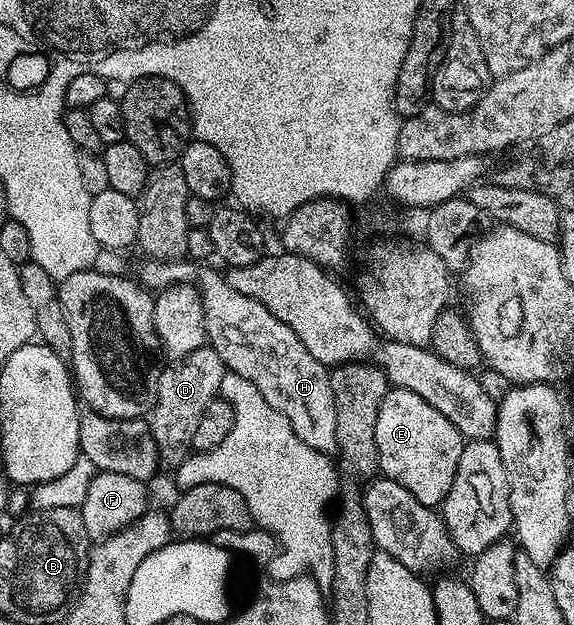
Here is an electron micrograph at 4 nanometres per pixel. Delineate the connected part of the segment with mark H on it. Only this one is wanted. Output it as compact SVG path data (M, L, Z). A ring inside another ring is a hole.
M147 258L144 261L137 275L138 283L144 288L162 290L172 284L194 284L199 289L209 347L217 350L224 369L253 382L253 386L265 394L265 402L287 419L289 426L293 426L293 434L297 434L305 446L313 446L313 450L334 457L339 451L337 410L328 365L317 362L317 358L305 350L301 338L297 338L281 318L269 314L261 302L245 294L237 294L222 271L219 273L215 268L207 268L211 266L200 266L186 258Z

